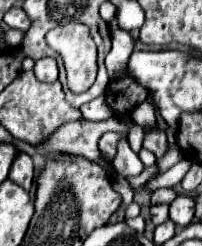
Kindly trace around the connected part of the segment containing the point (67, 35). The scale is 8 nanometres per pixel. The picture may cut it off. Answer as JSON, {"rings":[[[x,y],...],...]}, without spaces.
{"rings":[[[68,21],[54,27],[46,35],[48,45],[62,55],[66,73],[96,73],[96,45],[90,39],[88,27]]]}

